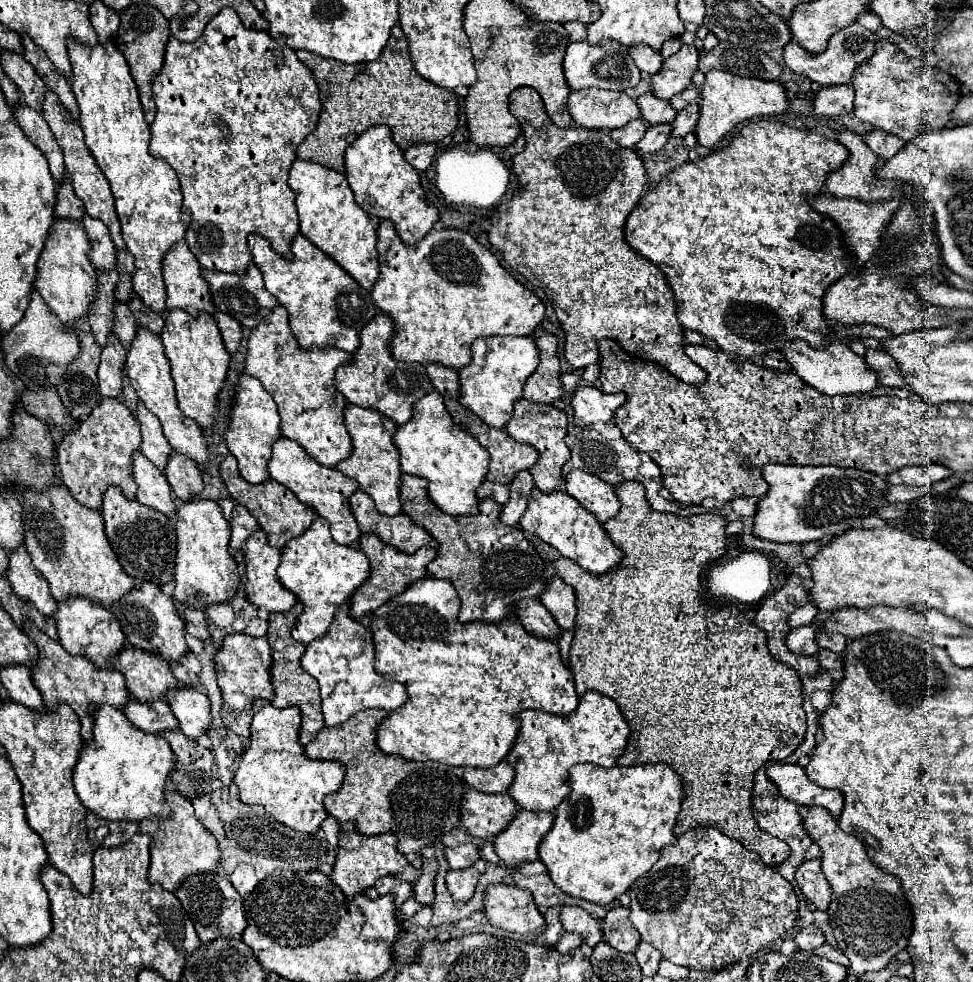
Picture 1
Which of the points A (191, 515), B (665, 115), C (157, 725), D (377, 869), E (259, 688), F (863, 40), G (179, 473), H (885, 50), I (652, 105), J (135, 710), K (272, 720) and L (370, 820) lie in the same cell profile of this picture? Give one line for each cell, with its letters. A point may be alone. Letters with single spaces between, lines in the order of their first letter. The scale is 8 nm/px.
A
B I
C J
D
E
F
G
H
K
L

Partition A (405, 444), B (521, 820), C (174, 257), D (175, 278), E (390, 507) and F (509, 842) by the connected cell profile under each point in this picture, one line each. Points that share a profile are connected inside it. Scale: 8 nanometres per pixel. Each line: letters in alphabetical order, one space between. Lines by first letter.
A
B F
C D
E

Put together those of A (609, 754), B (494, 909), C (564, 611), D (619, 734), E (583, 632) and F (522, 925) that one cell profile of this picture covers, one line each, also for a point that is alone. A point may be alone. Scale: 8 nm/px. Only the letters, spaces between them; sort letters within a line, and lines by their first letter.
A D
B F
C
E

